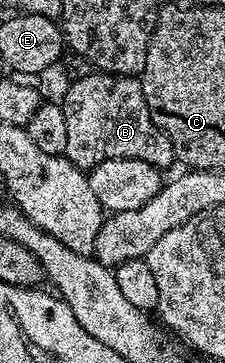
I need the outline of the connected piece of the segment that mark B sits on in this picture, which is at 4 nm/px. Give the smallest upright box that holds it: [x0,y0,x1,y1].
[62,71,174,170]

